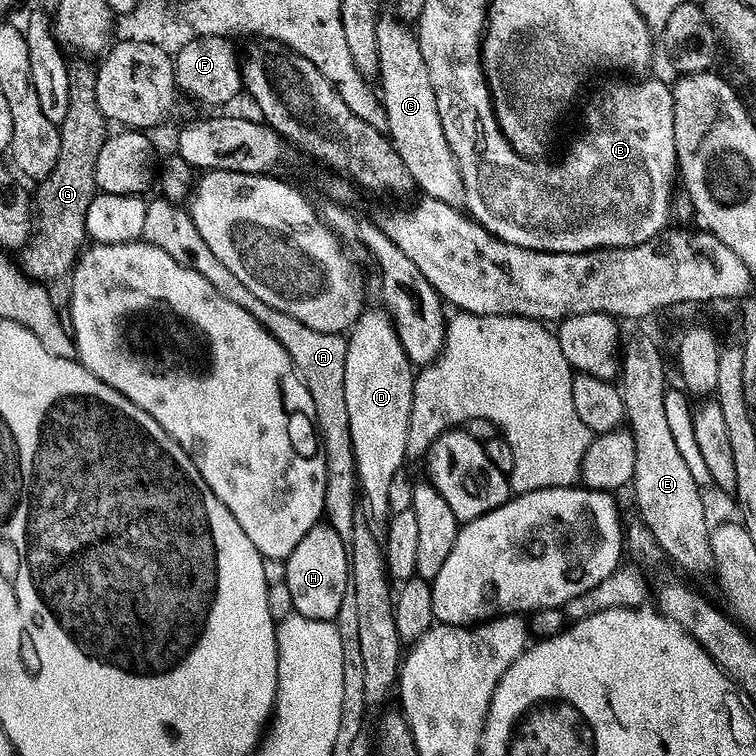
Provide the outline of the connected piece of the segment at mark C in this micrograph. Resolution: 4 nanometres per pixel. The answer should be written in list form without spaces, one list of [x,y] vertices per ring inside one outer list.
[[[381,15],[377,22],[377,44],[379,52],[378,81],[382,84],[380,99],[387,114],[387,135],[392,141],[397,154],[412,176],[418,190],[424,196],[438,198],[448,205],[463,207],[465,202],[465,187],[462,186],[461,171],[458,170],[457,160],[450,150],[445,132],[442,130],[442,120],[438,113],[437,95],[434,94],[430,82],[428,63],[422,54],[417,33],[395,15]]]

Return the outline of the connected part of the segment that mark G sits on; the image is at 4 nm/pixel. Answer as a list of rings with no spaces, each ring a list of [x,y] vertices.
[[[73,67],[69,74],[69,110],[65,120],[58,125],[60,129],[60,149],[58,150],[58,162],[54,162],[54,170],[39,181],[40,188],[34,192],[34,212],[38,217],[38,231],[29,239],[23,248],[19,249],[18,265],[29,279],[34,281],[49,282],[55,276],[60,276],[73,267],[74,261],[79,257],[86,244],[88,235],[86,228],[86,214],[91,200],[97,196],[98,189],[95,182],[95,167],[98,163],[98,154],[110,135],[110,122],[102,114],[102,110],[96,101],[96,73],[90,67]]]

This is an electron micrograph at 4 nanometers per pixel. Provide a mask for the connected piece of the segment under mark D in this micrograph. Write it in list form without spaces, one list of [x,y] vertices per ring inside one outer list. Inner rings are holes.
[[[384,310],[360,313],[360,319],[352,325],[346,339],[346,414],[350,418],[350,443],[356,463],[356,478],[362,500],[368,503],[368,508],[376,516],[387,517],[388,494],[390,481],[405,467],[408,451],[408,423],[412,409],[412,382],[414,365],[404,352],[402,342],[398,338],[392,317]]]

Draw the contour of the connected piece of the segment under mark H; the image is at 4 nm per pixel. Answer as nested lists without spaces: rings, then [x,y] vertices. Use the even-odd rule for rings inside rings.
[[[327,522],[314,525],[306,538],[294,546],[284,561],[284,581],[290,586],[295,615],[331,621],[339,617],[342,598],[350,586],[349,551],[346,541]]]

